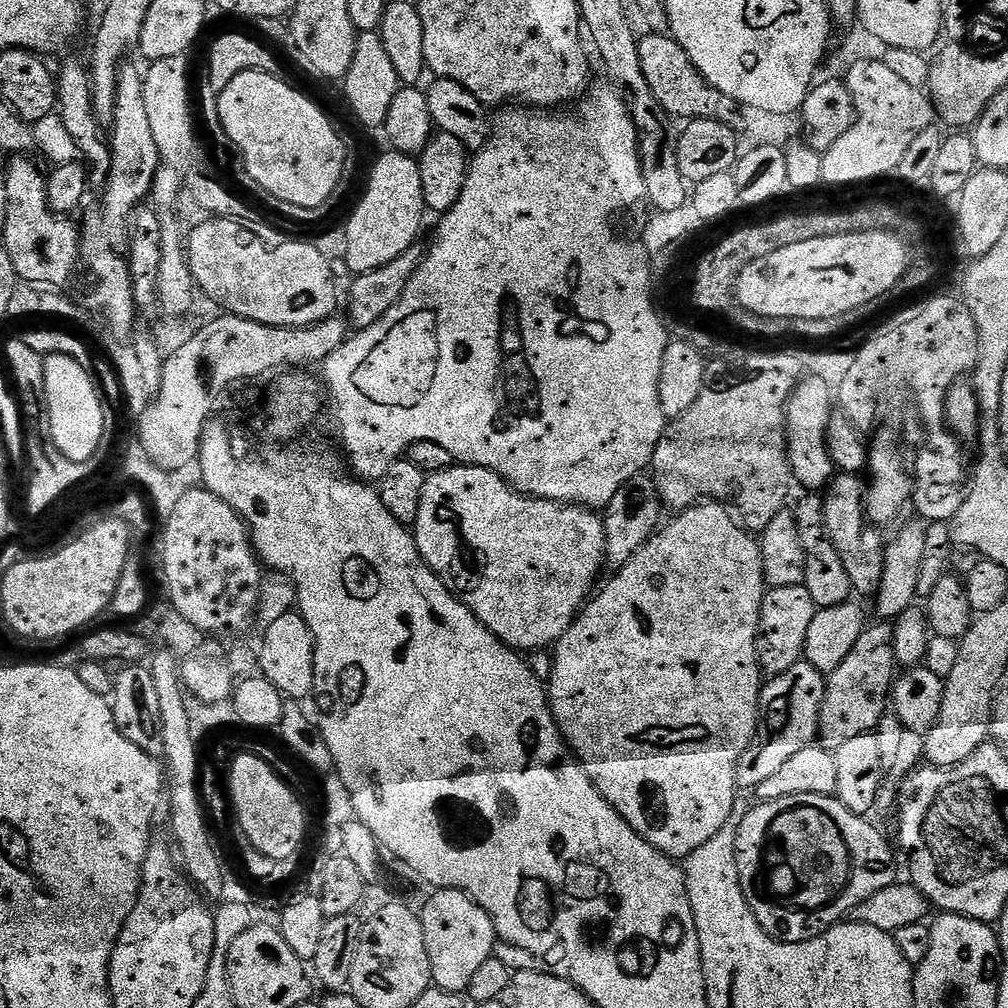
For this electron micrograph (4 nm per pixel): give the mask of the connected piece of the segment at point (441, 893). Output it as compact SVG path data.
M437 888L432 897L419 909L418 915L422 922L422 934L426 934L426 954L430 954L430 970L432 983L437 988L457 994L467 993L474 973L482 967L482 962L493 959L498 943L494 922L482 906L478 906L465 892L453 888Z

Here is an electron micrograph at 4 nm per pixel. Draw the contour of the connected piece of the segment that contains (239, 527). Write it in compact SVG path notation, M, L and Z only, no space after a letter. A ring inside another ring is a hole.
M199 486L182 495L174 514L163 521L164 525L164 580L168 583L170 608L186 622L208 638L240 638L243 632L252 632L256 626L256 611L262 583L260 557L252 547L248 525L222 498Z

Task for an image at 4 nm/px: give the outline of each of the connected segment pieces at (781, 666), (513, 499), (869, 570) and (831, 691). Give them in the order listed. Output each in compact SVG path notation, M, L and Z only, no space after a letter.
M803 584L768 588L765 591L760 611L760 632L756 635L756 657L769 677L782 674L790 670L790 666L801 663L806 630L810 630L810 622L814 622L817 611L814 598L810 598L810 590L806 590Z
M453 466L441 472L431 473L425 479L424 489L422 490L422 506L418 506L414 535L422 558L434 569L441 582L498 639L508 647L515 648L524 654L531 654L537 650L548 650L557 644L562 638L562 634L566 634L566 630L570 630L572 621L580 615L581 608L588 603L597 587L596 579L599 578L600 571L605 571L606 568L606 530L604 529L603 519L593 509L581 508L575 504L559 504L556 500L540 500L536 496L524 496L508 485L496 472L475 466Z
M837 471L823 489L824 528L828 532L830 542L834 542L834 550L838 550L838 558L842 558L842 566L846 566L846 574L850 574L850 582L857 593L875 594L882 582L885 537L880 537L881 529L873 526L866 511L866 484L855 472Z
M888 622L869 623L864 629L864 633L854 642L854 650L846 654L842 661L842 666L838 670L827 673L826 687L824 689L824 701L820 711L819 739L823 747L835 750L842 746L842 742L850 742L850 738L858 738L875 733L876 727L880 725L880 720L889 711L892 686L898 675L898 665L896 655L892 649L894 634L892 624Z

